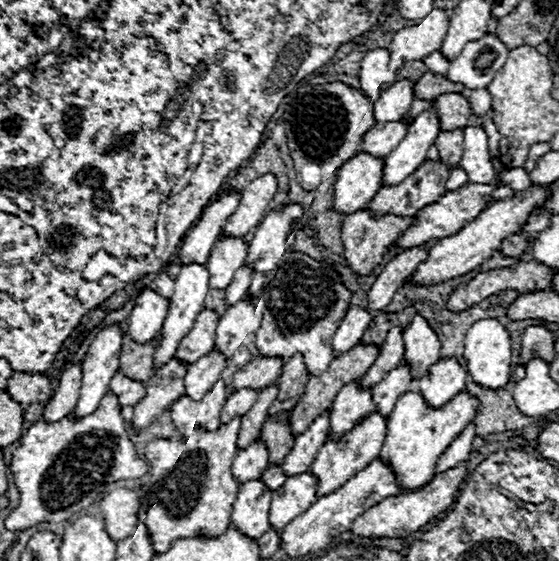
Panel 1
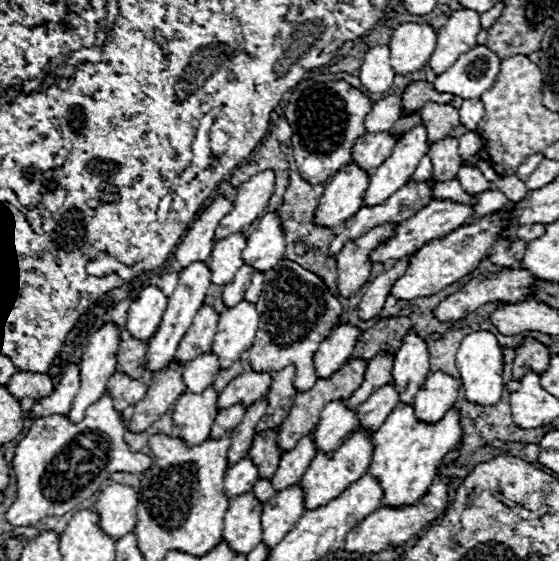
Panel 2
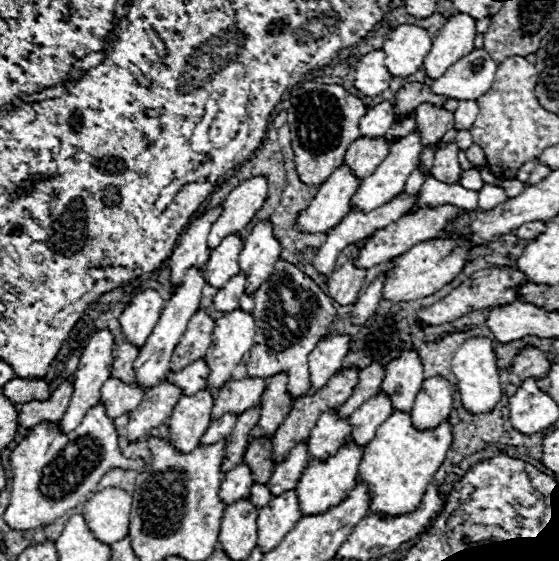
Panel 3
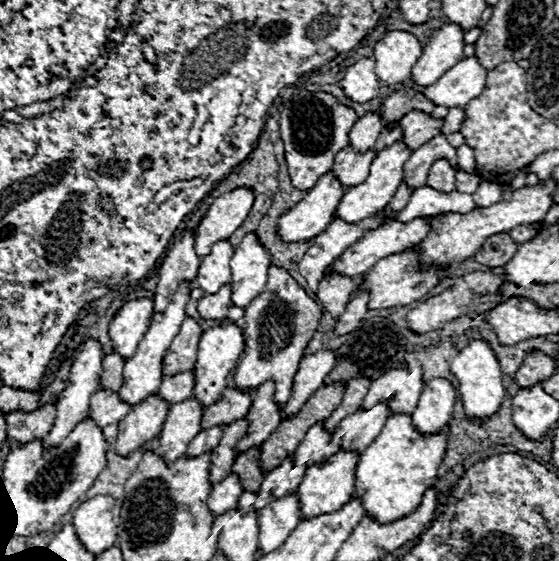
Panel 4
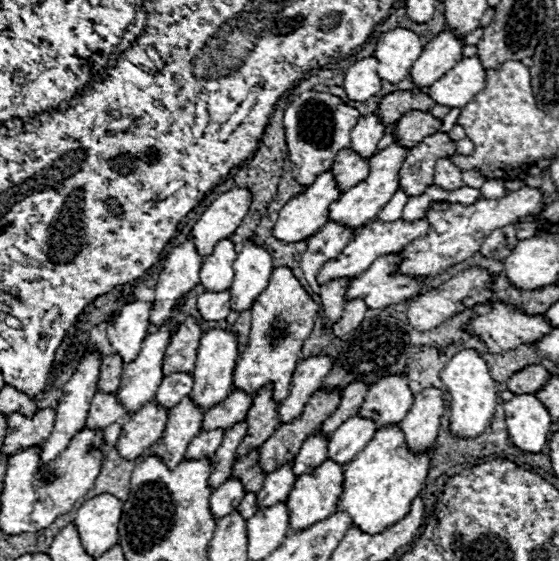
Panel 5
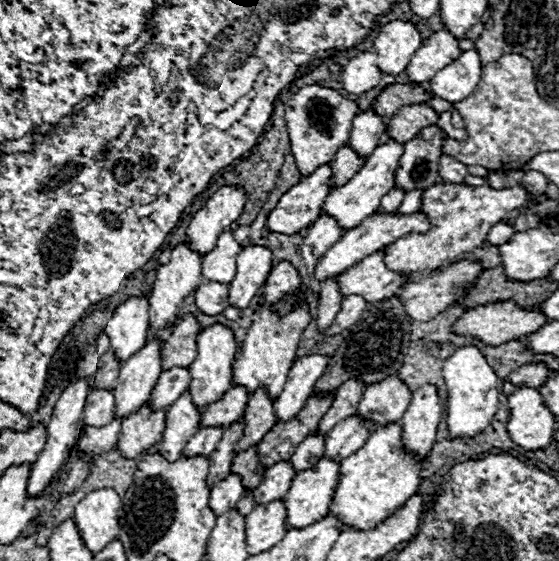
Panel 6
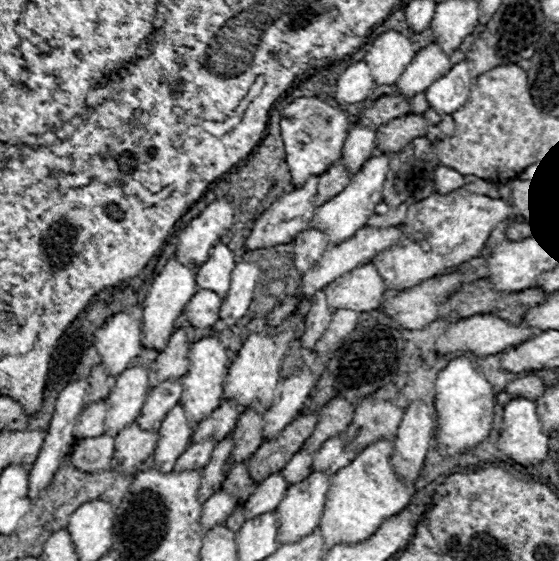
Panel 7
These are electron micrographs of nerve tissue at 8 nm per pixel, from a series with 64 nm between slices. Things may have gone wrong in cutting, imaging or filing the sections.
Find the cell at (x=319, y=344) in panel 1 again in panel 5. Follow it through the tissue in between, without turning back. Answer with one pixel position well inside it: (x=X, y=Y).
(x=284, y=316)

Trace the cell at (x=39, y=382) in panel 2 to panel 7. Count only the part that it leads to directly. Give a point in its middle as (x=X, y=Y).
(x=6, y=414)

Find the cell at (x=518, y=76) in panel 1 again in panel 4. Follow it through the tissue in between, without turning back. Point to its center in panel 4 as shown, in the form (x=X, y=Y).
(x=502, y=128)

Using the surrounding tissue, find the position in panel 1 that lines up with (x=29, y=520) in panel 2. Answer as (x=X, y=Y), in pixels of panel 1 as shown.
(x=25, y=527)

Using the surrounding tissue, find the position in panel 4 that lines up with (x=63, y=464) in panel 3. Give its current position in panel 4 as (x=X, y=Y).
(x=57, y=468)

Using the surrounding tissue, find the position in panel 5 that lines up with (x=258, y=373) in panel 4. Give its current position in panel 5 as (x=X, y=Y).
(x=264, y=369)

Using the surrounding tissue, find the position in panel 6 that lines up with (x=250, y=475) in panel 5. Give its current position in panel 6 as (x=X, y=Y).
(x=254, y=466)

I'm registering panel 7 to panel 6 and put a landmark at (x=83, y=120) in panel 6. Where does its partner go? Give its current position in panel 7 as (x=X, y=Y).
(x=87, y=111)

